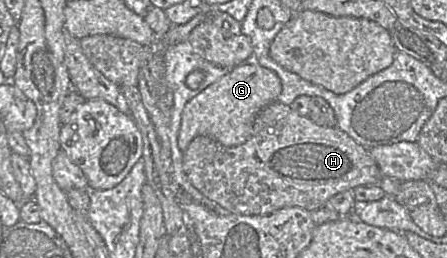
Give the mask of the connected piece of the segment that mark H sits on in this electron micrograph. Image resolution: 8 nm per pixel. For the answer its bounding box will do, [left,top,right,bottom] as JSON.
[183,101,388,215]

